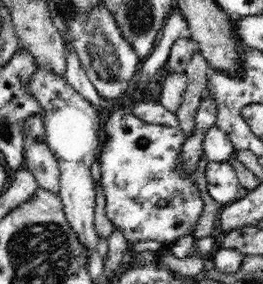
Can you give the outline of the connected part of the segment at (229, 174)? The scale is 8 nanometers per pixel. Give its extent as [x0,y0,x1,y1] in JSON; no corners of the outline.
[204,161,241,205]

